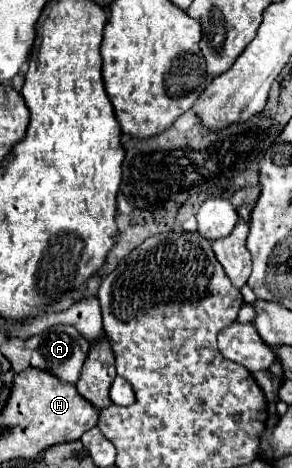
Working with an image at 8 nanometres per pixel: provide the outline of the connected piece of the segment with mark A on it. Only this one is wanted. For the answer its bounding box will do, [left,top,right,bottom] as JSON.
[26,325,90,383]

